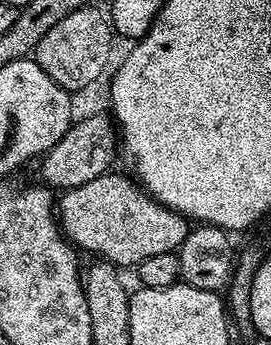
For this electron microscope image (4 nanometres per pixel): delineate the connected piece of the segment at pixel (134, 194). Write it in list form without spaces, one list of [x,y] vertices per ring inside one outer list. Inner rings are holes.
[[[114,174],[101,175],[96,181],[88,181],[88,185],[61,192],[56,214],[62,225],[62,234],[79,252],[91,251],[94,257],[119,269],[134,269],[156,253],[177,251],[191,229],[186,216],[177,215],[150,198],[129,174]]]

